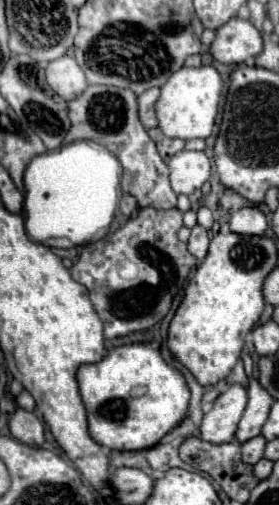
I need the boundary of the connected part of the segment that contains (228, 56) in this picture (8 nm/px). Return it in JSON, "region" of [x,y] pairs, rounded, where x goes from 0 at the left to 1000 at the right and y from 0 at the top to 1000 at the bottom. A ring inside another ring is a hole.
{"region":[[[824,38],[774,61],[774,81],[753,93],[753,105],[774,121],[810,129],[860,129],[889,113],[939,105],[939,69],[882,38]]]}

